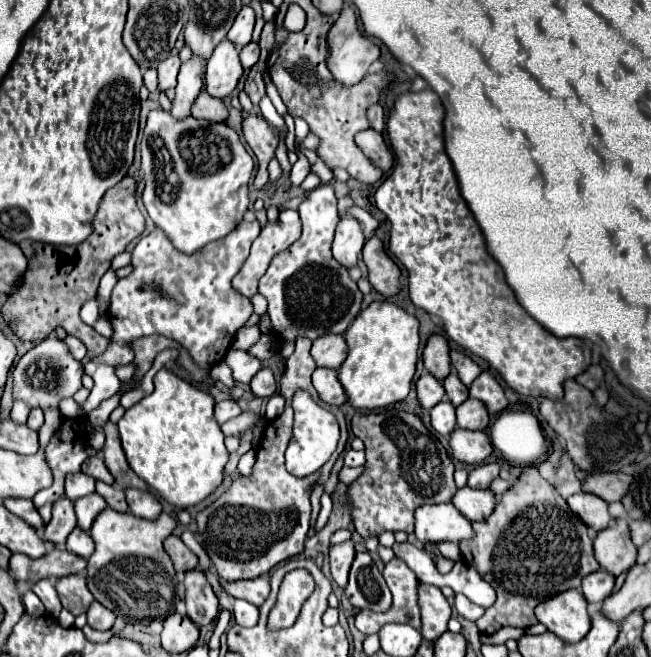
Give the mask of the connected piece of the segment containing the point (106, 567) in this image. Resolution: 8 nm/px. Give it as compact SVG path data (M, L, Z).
M112 508L102 510L90 530L96 550L88 558L86 568L88 588L94 598L116 616L124 616L130 622L150 624L152 620L174 612L174 604L178 602L176 572L162 542L172 534L176 525L176 520L166 512L156 520L144 520L134 514L114 512Z

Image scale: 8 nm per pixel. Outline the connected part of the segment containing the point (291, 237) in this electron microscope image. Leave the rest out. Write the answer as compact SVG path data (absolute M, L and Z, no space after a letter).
M284 209L276 224L266 224L260 236L254 240L248 260L232 278L234 290L246 298L252 298L258 292L258 280L264 276L274 254L294 244L300 238L300 232L302 222L296 210Z

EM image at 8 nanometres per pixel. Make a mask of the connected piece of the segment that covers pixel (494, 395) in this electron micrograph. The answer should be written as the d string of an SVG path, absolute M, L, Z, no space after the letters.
M482 372L470 386L470 398L482 400L490 414L498 414L500 410L508 408L508 400L504 396L502 386L490 372Z

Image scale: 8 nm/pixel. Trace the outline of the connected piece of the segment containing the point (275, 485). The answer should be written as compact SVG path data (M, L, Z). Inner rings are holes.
M308 338L296 340L294 354L286 360L286 372L280 380L280 394L286 400L284 412L276 418L266 422L262 440L256 448L256 464L250 476L238 476L234 478L232 486L210 506L206 506L196 516L198 524L198 536L204 538L204 548L210 556L210 562L214 564L218 576L222 580L248 580L266 574L270 568L274 568L278 562L288 560L304 550L304 540L310 528L310 492L314 484L324 484L328 480L328 474L340 456L340 452L346 446L348 434L346 434L346 422L344 414L336 406L326 406L332 410L340 422L340 444L338 450L332 454L332 458L314 474L298 478L292 476L284 466L284 452L292 436L292 394L300 390L308 390L312 398L318 402L320 396L316 394L310 376L316 370L316 362L310 356L312 342Z

